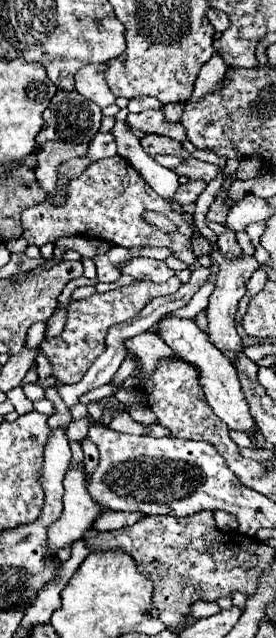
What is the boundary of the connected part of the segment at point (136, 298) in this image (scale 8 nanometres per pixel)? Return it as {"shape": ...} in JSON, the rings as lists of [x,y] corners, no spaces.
{"shape":[[[171,276],[167,282],[155,284],[155,282],[147,282],[147,280],[139,280],[133,284],[125,284],[117,290],[111,292],[95,292],[93,296],[79,300],[79,302],[71,302],[67,306],[67,322],[65,322],[65,330],[55,336],[55,338],[45,338],[41,344],[41,350],[47,354],[51,366],[53,366],[53,376],[57,378],[59,384],[75,384],[77,380],[81,380],[81,376],[85,374],[85,370],[93,364],[93,360],[103,352],[105,348],[105,334],[107,330],[117,324],[117,322],[125,322],[133,316],[137,316],[141,312],[141,308],[155,296],[167,296],[177,292],[181,286],[181,280],[177,276]]]}

